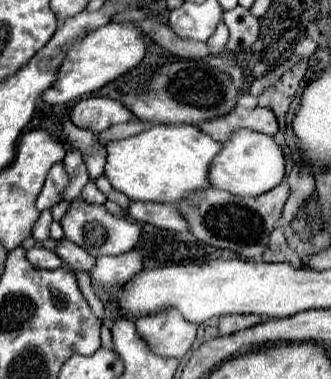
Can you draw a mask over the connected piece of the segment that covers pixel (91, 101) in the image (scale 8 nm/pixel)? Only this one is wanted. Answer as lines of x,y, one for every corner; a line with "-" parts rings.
88,97
74,105
70,119
76,127
100,133
116,123
128,123
134,119
128,107
110,97

